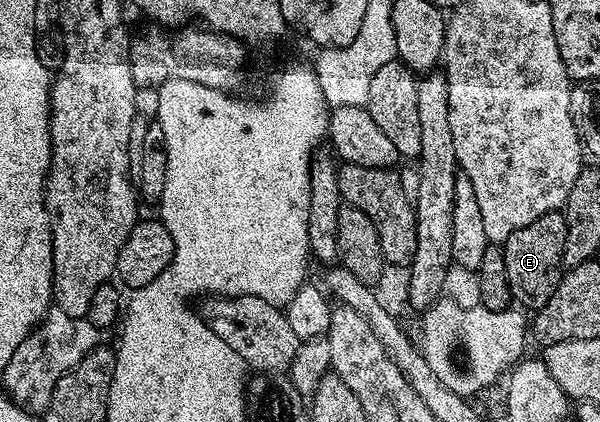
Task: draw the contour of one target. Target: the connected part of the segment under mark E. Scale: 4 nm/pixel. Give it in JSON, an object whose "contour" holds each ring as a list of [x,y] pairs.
{"contour":[[[563,210],[551,211],[538,217],[538,221],[530,221],[530,225],[522,225],[522,229],[510,233],[508,240],[502,244],[510,293],[521,308],[535,313],[546,305],[546,301],[550,301],[550,297],[554,297],[554,289],[558,289],[560,284],[567,232],[568,223]]]}

